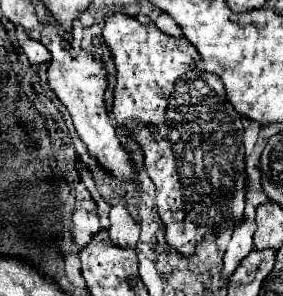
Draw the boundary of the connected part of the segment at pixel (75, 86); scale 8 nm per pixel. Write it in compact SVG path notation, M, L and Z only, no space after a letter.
M45 23L39 39L49 51L51 51L51 63L47 69L47 83L49 89L57 95L57 99L67 107L69 115L73 117L73 125L81 137L81 141L87 145L89 153L115 177L119 179L133 179L133 163L129 161L127 151L121 147L115 127L107 115L105 107L105 89L107 89L107 71L103 61L77 61L71 51L63 45L63 37L55 29L53 23Z

